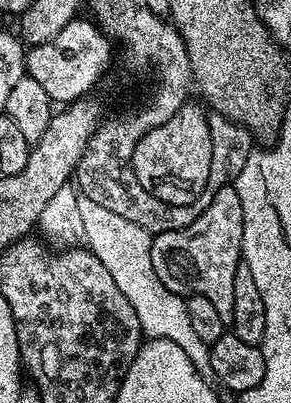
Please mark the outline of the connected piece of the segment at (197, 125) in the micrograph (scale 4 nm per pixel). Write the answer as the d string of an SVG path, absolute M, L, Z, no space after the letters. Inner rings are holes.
M185 105L177 114L156 122L152 131L144 130L131 158L137 181L162 203L192 203L206 188L211 172L213 141L207 124L208 112L202 106Z

